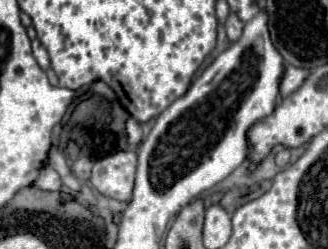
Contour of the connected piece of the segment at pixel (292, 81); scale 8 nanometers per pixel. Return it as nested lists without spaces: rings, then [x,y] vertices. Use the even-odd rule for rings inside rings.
[[[286,66],[286,72],[284,72],[284,80],[280,84],[280,94],[282,96],[288,96],[292,94],[304,80],[306,80],[308,72],[304,72],[302,68],[292,68],[292,66]]]

